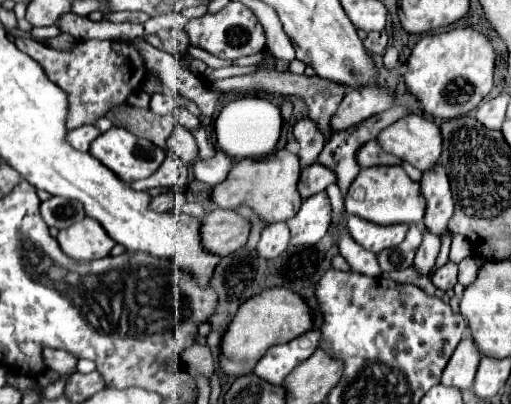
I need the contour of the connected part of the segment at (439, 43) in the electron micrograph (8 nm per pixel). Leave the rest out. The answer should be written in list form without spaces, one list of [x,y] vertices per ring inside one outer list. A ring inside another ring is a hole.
[[[452,28],[424,36],[406,60],[404,84],[434,118],[450,120],[466,116],[492,90],[494,48],[490,40],[472,28]]]

